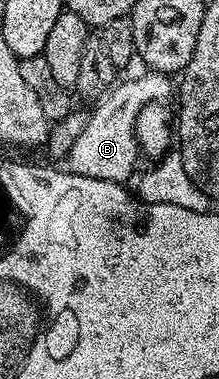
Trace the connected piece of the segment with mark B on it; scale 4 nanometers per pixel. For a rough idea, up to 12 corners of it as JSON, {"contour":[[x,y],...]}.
{"contour":[[168,75],[118,81],[87,114],[71,173],[120,184],[141,158],[137,116],[173,94]]}

